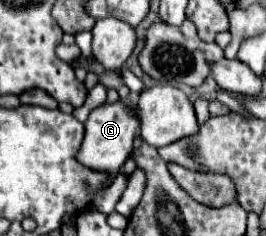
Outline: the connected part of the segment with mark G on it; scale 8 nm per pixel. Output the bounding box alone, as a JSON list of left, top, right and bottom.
[75,101,139,187]

